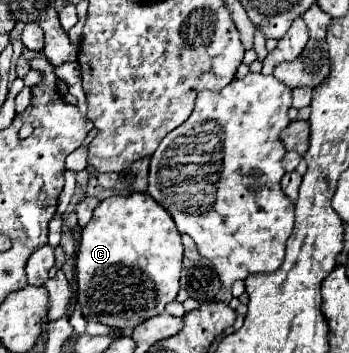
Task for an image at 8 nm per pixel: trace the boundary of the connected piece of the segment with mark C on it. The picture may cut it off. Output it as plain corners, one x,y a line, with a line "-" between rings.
130,194
102,200
82,230
76,258
78,304
84,318
122,330
162,314
180,290
182,256
182,238
172,216
152,196

